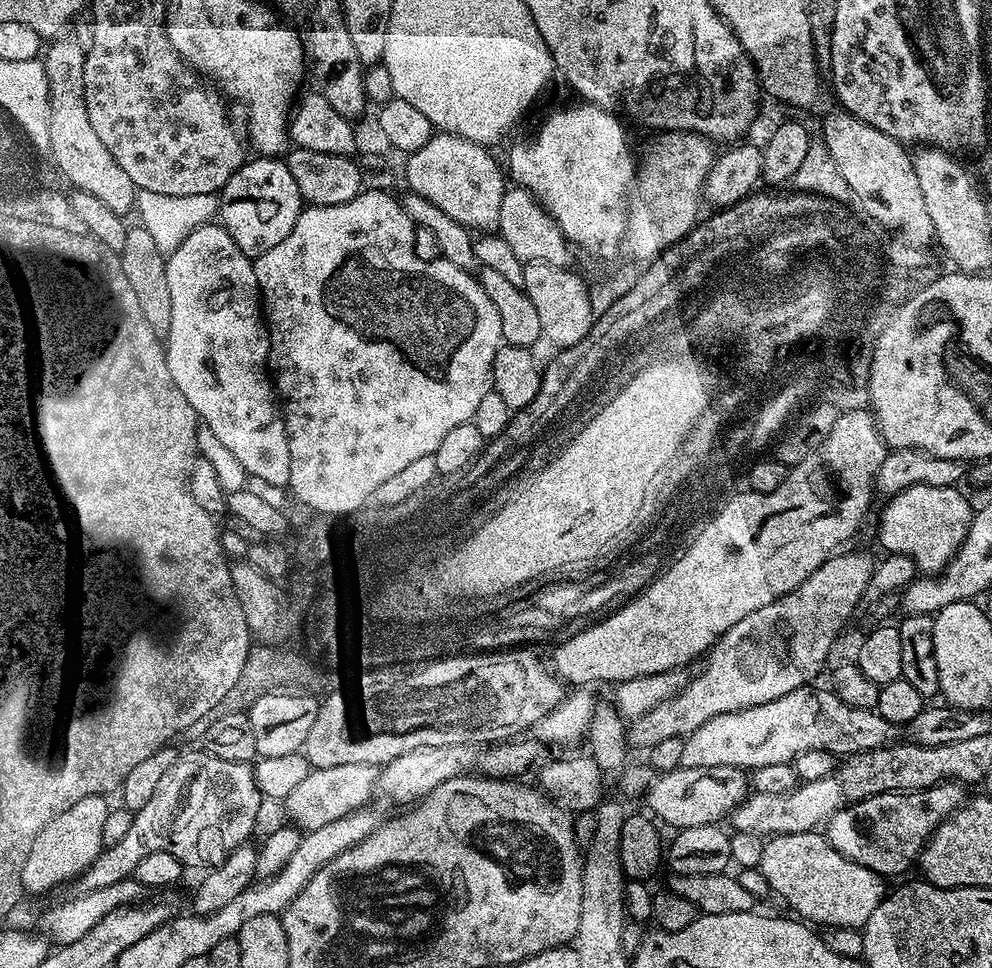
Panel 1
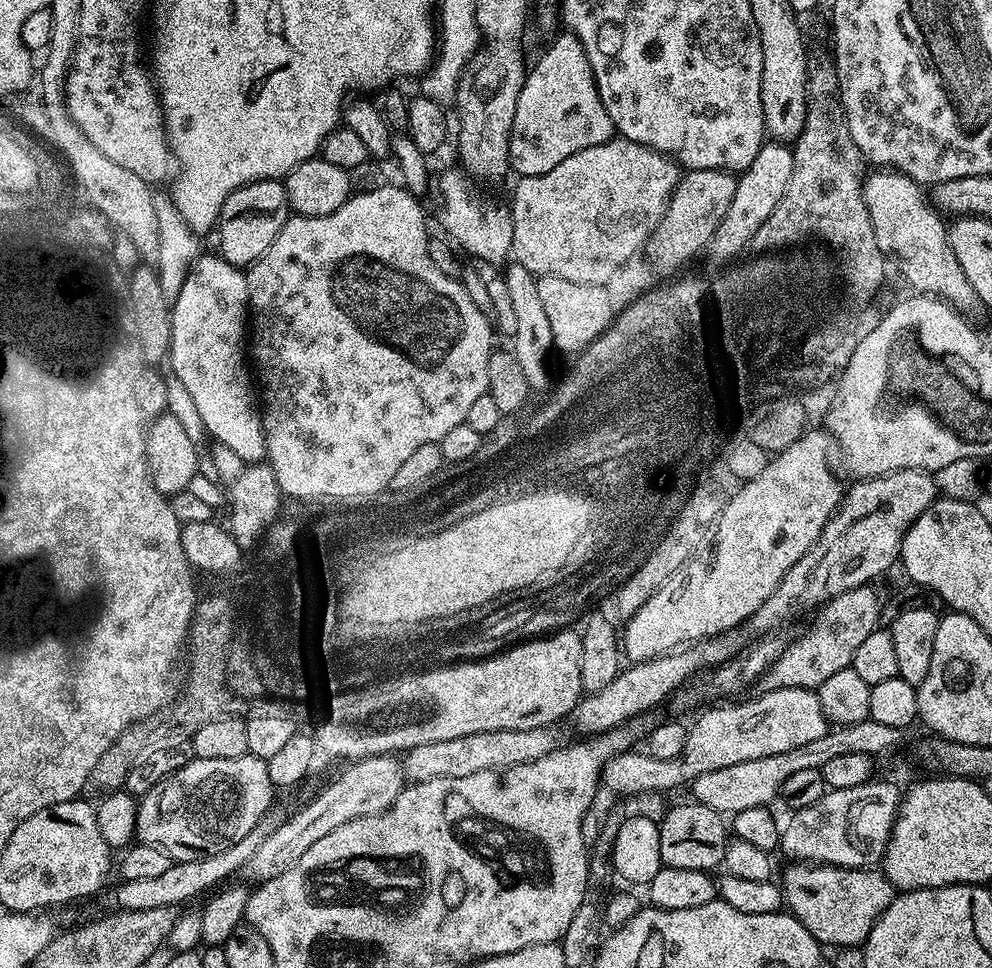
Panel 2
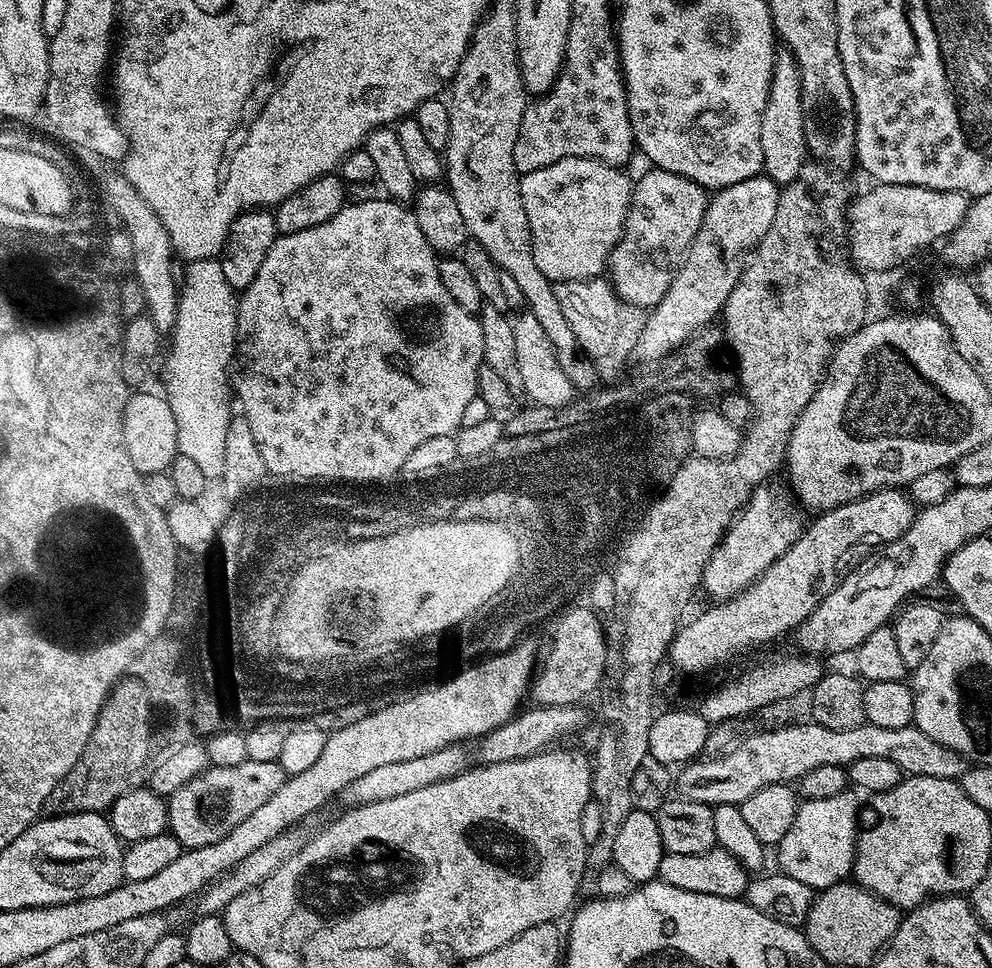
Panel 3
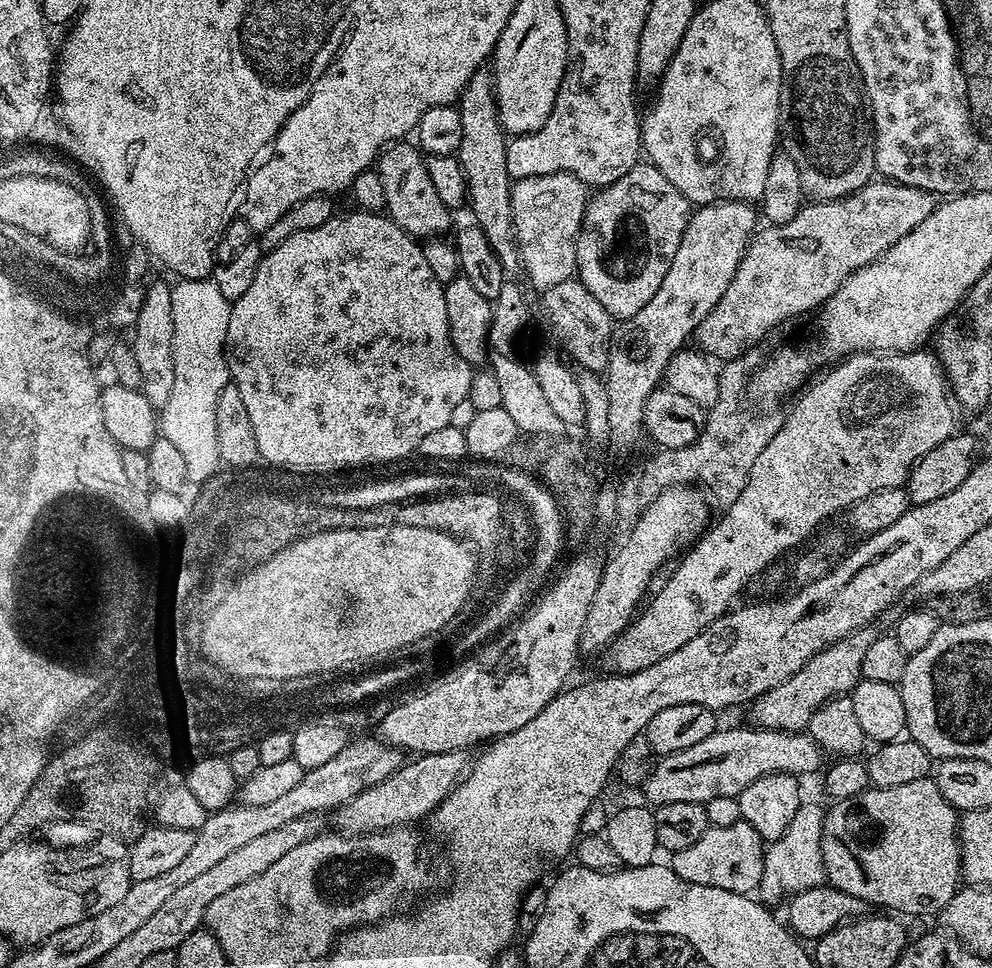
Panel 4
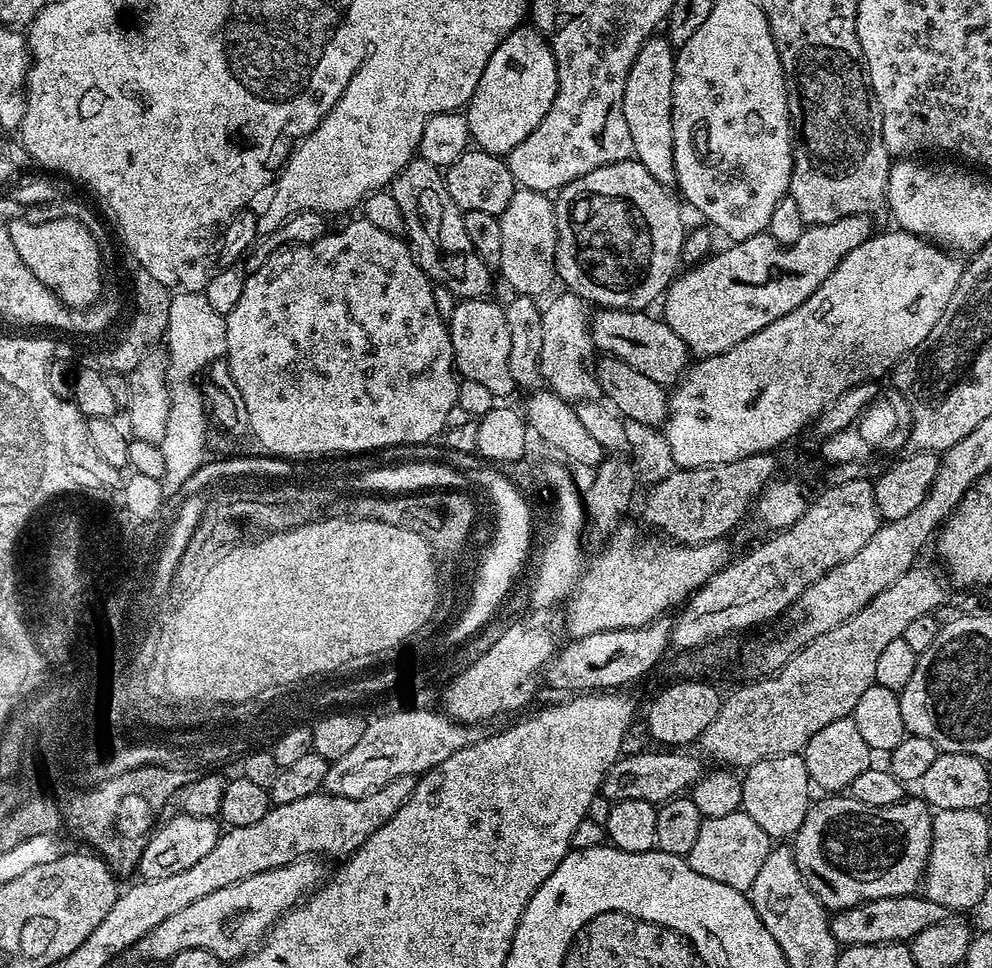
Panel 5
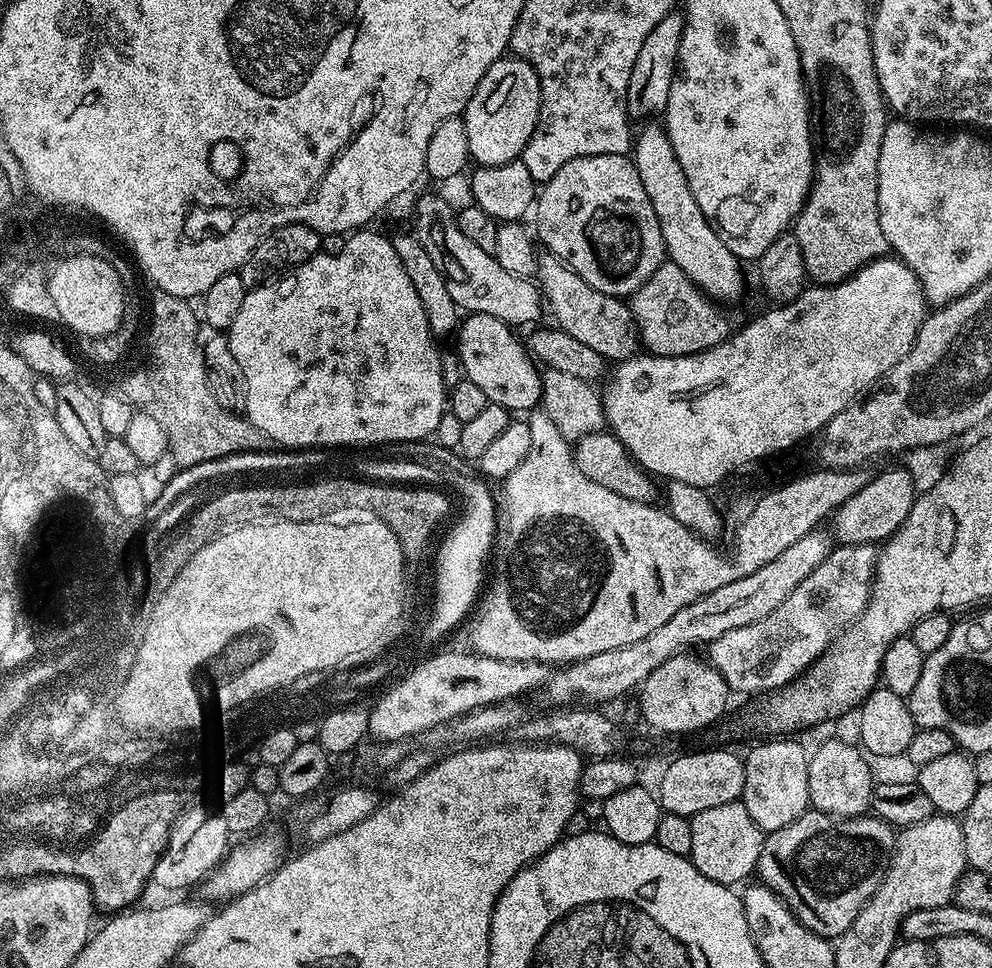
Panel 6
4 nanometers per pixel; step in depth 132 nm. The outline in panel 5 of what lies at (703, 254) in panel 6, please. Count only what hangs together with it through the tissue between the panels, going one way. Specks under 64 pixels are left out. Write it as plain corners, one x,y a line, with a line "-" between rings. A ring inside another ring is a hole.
654,34
638,50
630,74
626,74
626,90
622,90
622,114
626,114
626,127
630,130
632,154
642,166
646,166
650,178
665,186
675,185
676,167
674,166
674,126
672,125
672,83
676,69
676,52
667,35

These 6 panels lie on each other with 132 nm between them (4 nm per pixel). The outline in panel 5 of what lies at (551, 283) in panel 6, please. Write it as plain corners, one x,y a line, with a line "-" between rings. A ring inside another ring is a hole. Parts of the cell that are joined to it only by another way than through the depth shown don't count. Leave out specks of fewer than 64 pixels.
600,308
591,317
590,335
593,349
626,362
636,372
668,388
678,384
688,370
691,353
688,347
661,317
650,316
644,310
624,308

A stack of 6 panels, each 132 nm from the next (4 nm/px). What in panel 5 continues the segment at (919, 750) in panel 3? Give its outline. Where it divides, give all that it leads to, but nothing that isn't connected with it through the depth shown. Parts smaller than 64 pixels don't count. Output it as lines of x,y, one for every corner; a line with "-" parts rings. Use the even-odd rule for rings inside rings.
656,750
621,755
606,774
600,786
600,795
607,800
645,800
657,806
665,800
674,800
687,793
702,775
699,755
691,756
688,750

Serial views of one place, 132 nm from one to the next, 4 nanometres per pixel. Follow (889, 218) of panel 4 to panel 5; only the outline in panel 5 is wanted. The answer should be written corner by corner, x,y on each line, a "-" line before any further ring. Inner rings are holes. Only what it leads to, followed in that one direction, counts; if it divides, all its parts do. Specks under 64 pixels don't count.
847,216
829,224
814,224
805,227
802,238
791,246
779,244
767,234
735,241
728,246
732,248
724,248
720,253
717,251
702,260
699,266
692,266
689,272
681,271
677,275
662,297
662,319
686,344
693,357
703,358
729,352
738,346
738,342
746,342
750,334
758,334
762,326
770,326
770,322
778,322
782,314
798,310
798,306
802,306
802,302
806,302
806,298
810,298
810,294
814,294
814,290
818,290
818,286
822,286
830,274
834,274
838,264
850,252
873,235
874,228
868,223
870,220
867,216

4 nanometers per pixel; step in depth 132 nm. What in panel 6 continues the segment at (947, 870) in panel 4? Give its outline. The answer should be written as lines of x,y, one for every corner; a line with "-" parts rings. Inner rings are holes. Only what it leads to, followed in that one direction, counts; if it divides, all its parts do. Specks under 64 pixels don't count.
809,810
802,813
794,822
790,822
790,826
782,826
782,830
774,830
765,835
764,845
762,846
760,857
756,863
755,875
758,877
759,883
764,884
774,894
778,894
784,899
784,905
798,918
798,922
802,922
802,926
814,930
814,934
818,934
819,936
838,938
852,925
854,918
858,918
862,906
866,906
866,902
878,890
878,886
884,877
884,871
888,869
888,862
892,858
892,851
896,849
896,837
897,833
894,831
893,825
886,823
885,820
880,819
880,817
875,814
839,817
831,816
825,812

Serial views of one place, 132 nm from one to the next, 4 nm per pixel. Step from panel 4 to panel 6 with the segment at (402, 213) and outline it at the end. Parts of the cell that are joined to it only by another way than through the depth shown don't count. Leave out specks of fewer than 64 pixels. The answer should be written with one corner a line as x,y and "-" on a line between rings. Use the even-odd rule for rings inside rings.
424,196
416,204
416,228
414,234
426,246
426,254
436,257
436,265
440,267
442,278
446,282
446,290
450,290
450,298
454,298
457,309
471,314
490,314
504,324
535,325
542,312
542,293
527,276
510,274
510,270
502,270
496,257
486,250
481,250
475,242
470,242
462,230
455,226
440,236
440,245
436,248
436,223
440,220
440,212
446,211
448,204
440,196

